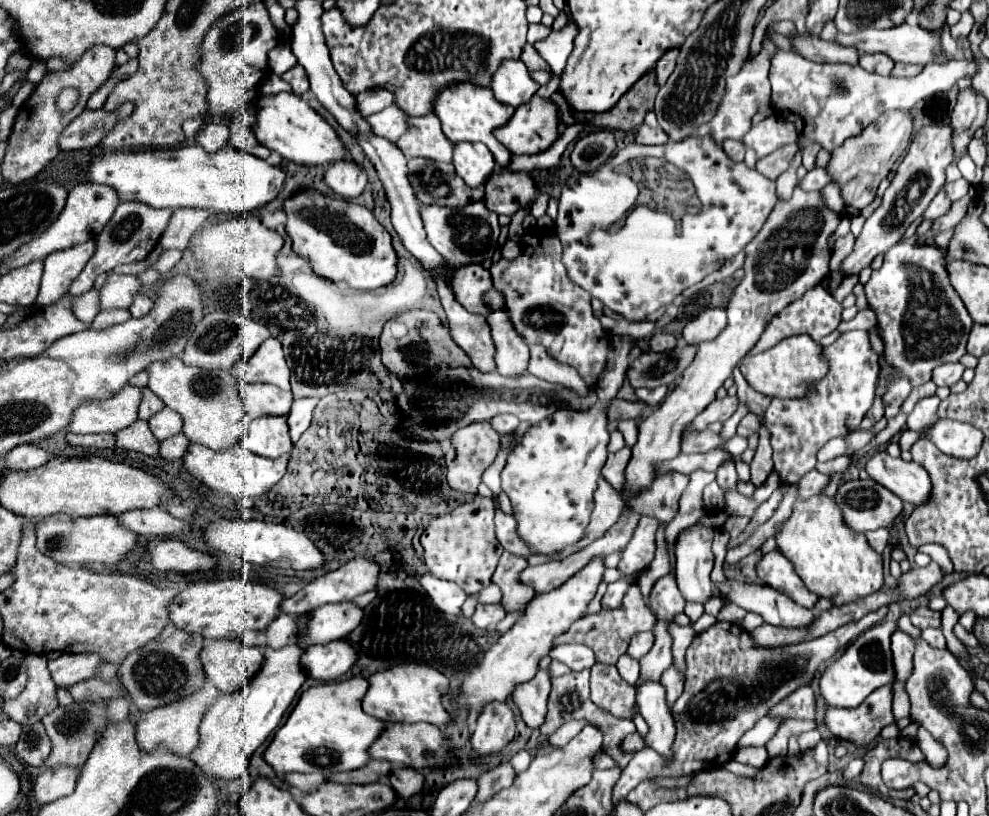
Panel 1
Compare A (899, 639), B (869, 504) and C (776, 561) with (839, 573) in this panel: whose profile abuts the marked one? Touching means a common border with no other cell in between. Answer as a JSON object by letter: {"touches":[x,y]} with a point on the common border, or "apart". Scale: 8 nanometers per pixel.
{"A":"apart","B":{"touches":[844,520]},"C":{"touches":[797,573]}}

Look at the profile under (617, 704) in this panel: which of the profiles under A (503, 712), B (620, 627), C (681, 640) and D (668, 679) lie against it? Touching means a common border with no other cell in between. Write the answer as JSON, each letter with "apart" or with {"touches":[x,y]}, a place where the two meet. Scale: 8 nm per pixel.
{"A":"apart","B":{"touches":[606,663]},"C":"apart","D":"apart"}

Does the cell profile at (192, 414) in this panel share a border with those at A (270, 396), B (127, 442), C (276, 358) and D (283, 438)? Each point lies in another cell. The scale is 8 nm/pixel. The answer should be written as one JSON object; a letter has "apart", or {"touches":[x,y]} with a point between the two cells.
{"A":{"touches":[242,402]},"B":"apart","C":{"touches":[234,375]},"D":{"touches":[246,432]}}

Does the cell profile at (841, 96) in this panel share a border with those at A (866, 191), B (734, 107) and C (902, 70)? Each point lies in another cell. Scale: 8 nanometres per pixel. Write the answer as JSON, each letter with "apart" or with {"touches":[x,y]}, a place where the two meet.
{"A":{"touches":[870,124]},"B":{"touches":[768,75]},"C":{"touches":[906,77]}}

